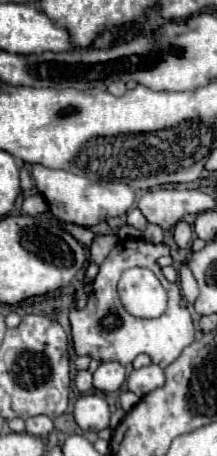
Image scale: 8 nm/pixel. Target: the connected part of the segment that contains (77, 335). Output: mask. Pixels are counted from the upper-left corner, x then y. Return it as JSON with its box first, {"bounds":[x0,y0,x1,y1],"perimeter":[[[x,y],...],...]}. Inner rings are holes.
{"bounds":[70,237,194,367],"perimeter":[[[132,237],[118,241],[118,245],[110,251],[110,255],[102,263],[88,305],[84,309],[70,307],[70,323],[72,323],[72,339],[76,355],[90,355],[92,359],[98,361],[118,361],[122,365],[128,365],[134,361],[136,355],[148,353],[152,357],[152,363],[160,367],[168,367],[172,361],[178,359],[182,349],[194,341],[194,323],[190,311],[180,305],[182,299],[180,287],[176,283],[168,283],[166,277],[162,275],[158,259],[166,255],[170,255],[170,247],[166,243],[148,243],[144,239],[132,239]],[[130,267],[148,267],[160,277],[168,293],[168,309],[162,317],[136,319],[122,307],[120,297],[116,293],[116,283],[120,275]]]}

